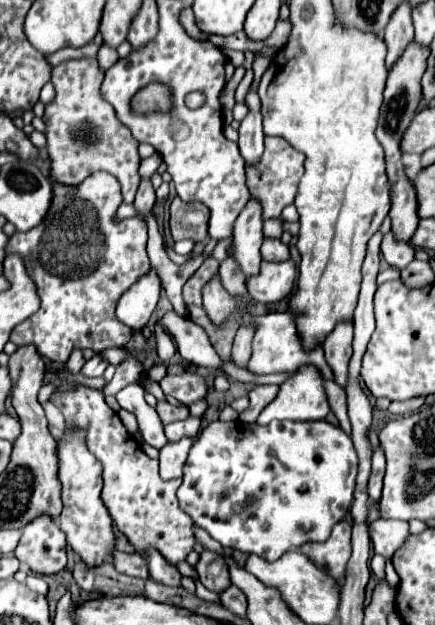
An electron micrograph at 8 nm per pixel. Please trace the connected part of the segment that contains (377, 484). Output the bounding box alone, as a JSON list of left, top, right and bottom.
[367,449,385,503]

